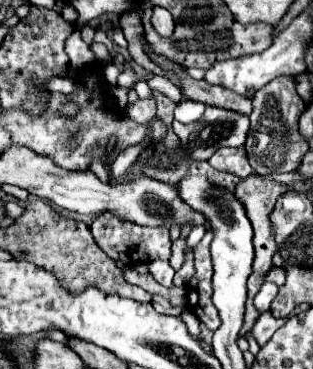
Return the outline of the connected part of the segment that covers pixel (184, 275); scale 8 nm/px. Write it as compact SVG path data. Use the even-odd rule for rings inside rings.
M189 251L187 257L185 257L183 267L175 273L175 279L173 279L175 287L187 287L187 281L193 277L193 273L195 273L195 269L193 269L193 253Z

